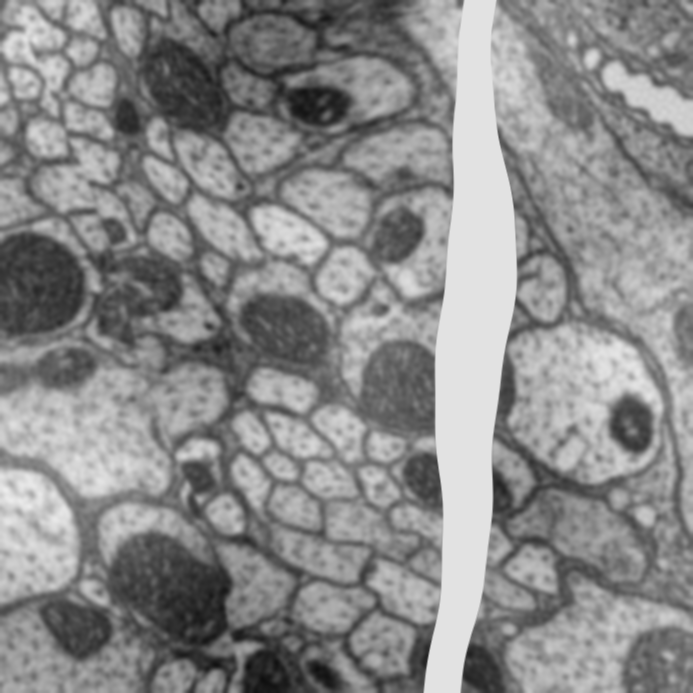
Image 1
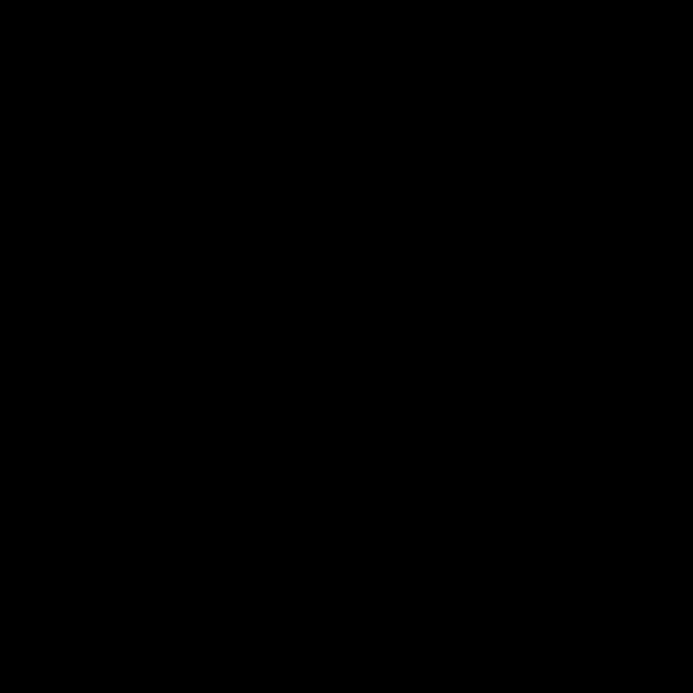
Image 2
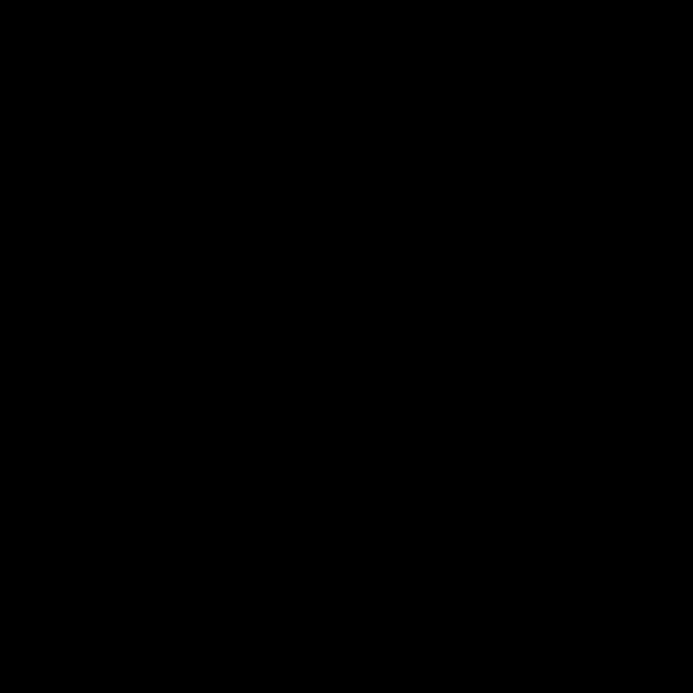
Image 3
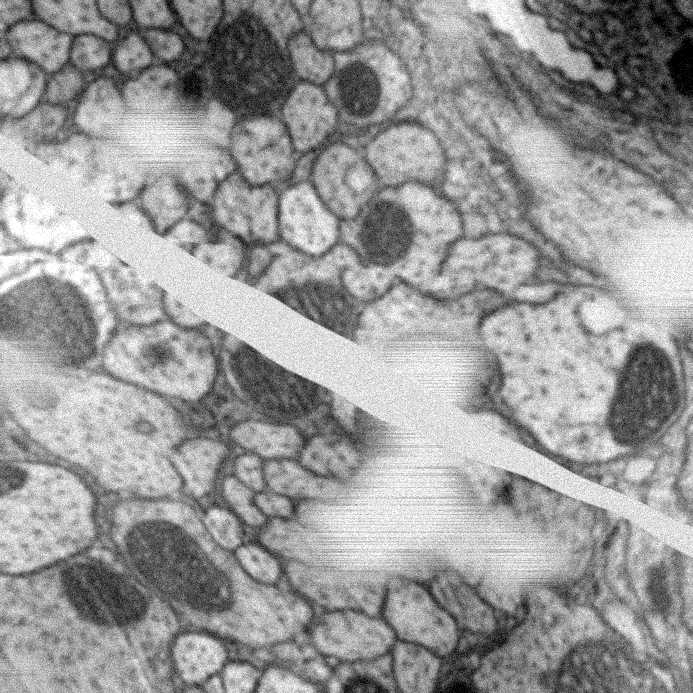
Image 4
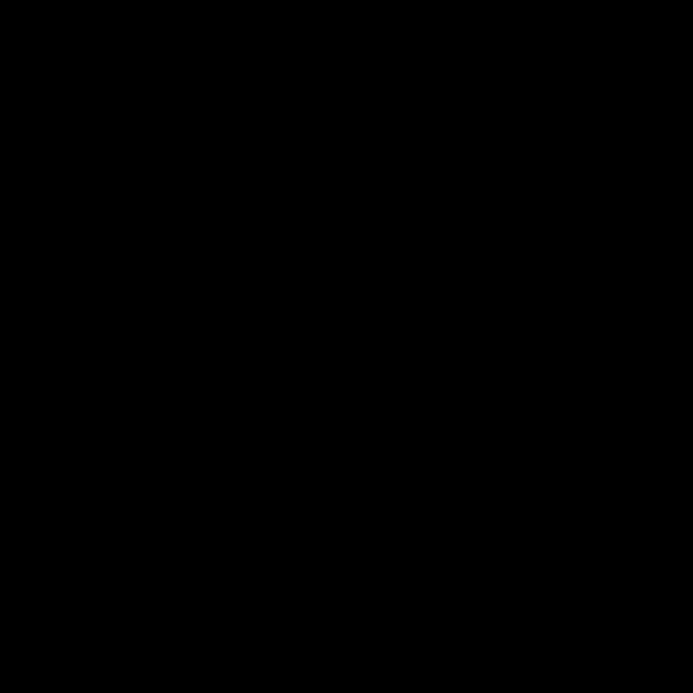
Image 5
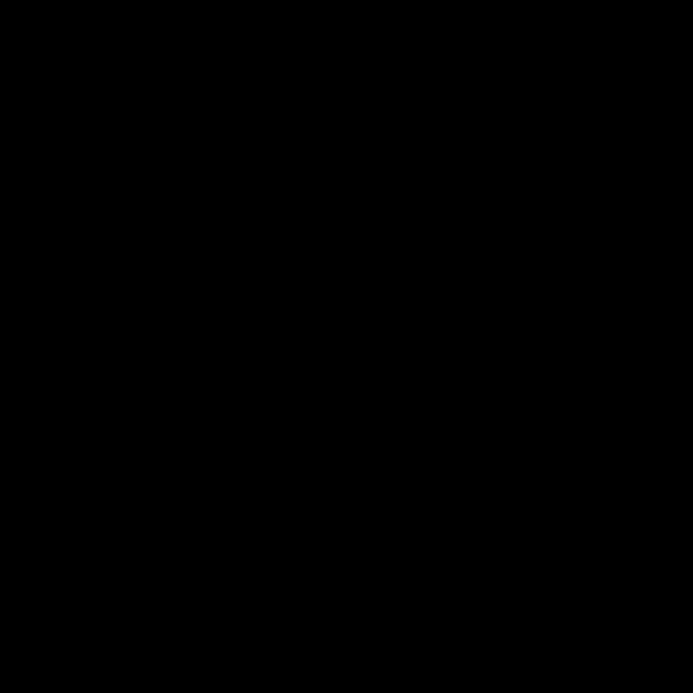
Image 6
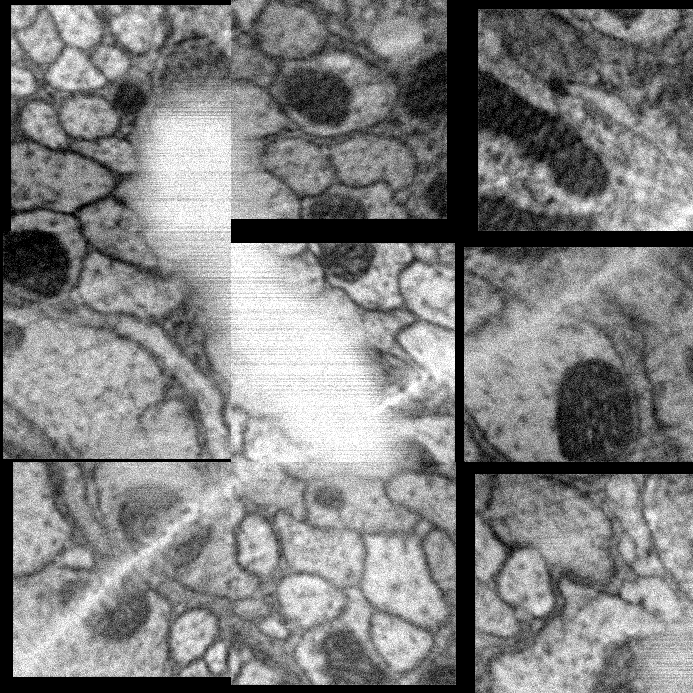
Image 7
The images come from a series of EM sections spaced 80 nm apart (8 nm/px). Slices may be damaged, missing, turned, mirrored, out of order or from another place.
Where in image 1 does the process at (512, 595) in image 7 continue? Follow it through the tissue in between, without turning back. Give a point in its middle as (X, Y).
(533, 569)

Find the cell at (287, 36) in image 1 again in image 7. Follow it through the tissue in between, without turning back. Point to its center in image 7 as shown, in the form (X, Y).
(288, 32)

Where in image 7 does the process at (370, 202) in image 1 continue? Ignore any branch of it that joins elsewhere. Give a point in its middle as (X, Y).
(296, 162)

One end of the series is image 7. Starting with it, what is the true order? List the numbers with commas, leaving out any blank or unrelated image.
7, 4, 1

